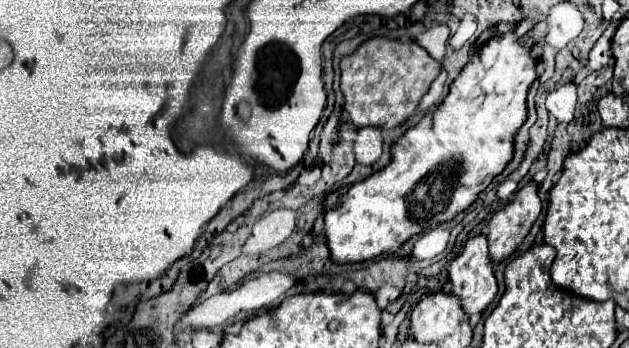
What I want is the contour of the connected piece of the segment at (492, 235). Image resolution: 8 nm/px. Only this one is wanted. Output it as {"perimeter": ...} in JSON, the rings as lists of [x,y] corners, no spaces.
{"perimeter":[[[530,182],[514,194],[514,200],[498,210],[488,222],[488,244],[492,260],[508,258],[526,238],[542,210],[538,184]]]}

